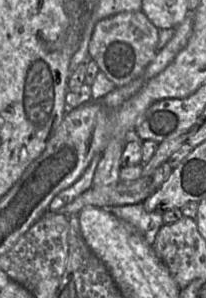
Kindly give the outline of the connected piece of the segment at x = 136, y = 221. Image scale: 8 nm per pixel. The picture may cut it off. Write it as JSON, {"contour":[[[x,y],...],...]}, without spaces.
{"contour":[[[142,203],[108,206],[102,209],[134,226],[151,246],[160,227],[164,225],[162,217],[164,211],[147,212]]]}

